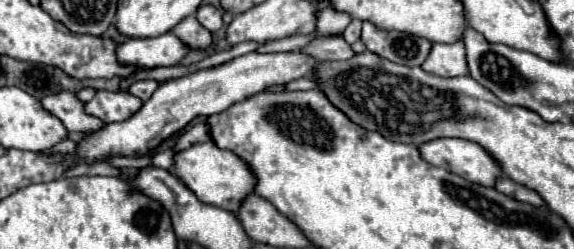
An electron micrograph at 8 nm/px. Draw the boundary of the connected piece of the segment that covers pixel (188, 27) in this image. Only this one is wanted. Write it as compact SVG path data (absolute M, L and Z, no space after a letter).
M188 16L172 30L188 50L206 50L212 44L212 34L198 24L194 16Z

